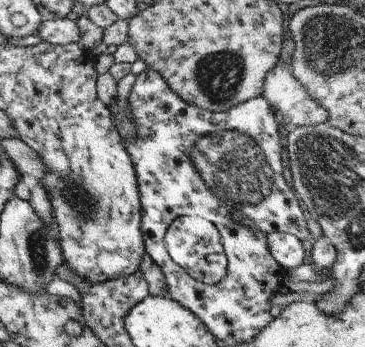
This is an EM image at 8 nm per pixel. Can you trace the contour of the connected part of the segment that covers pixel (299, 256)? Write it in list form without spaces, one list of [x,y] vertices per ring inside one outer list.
[[[272,232],[267,235],[266,243],[271,258],[288,271],[305,263],[305,253],[297,237],[286,232]]]

